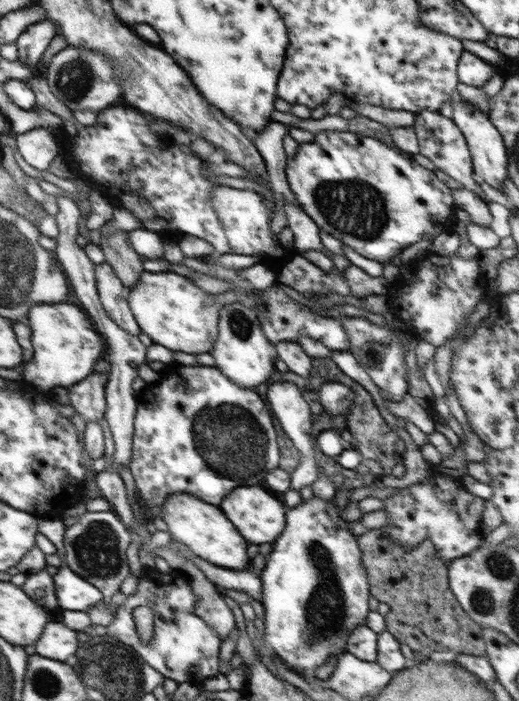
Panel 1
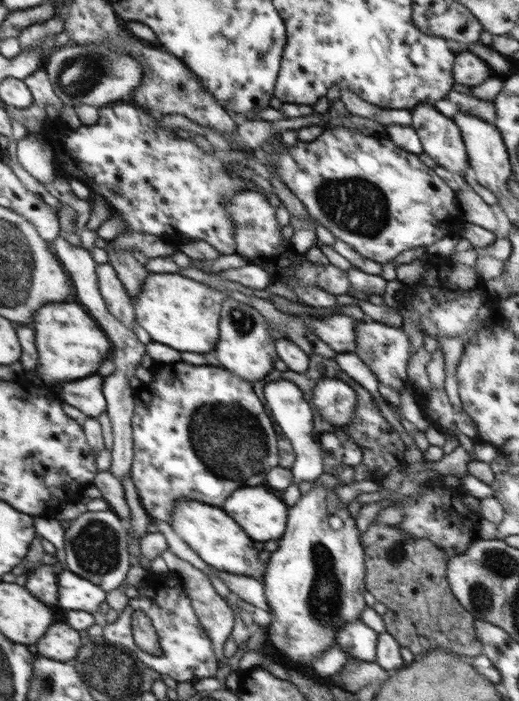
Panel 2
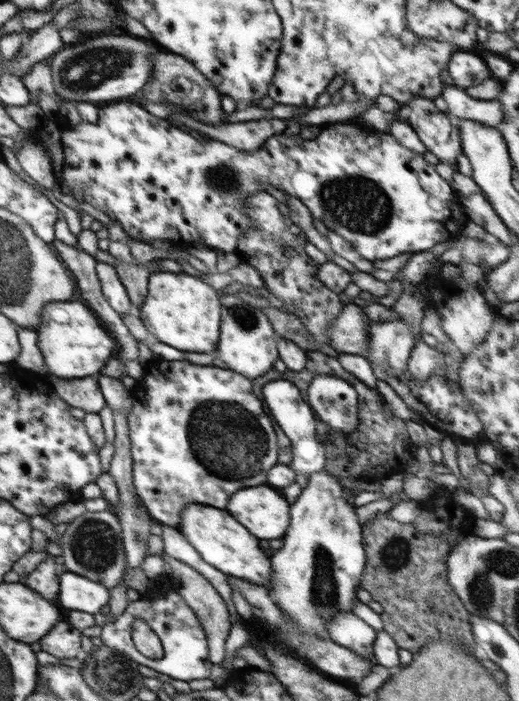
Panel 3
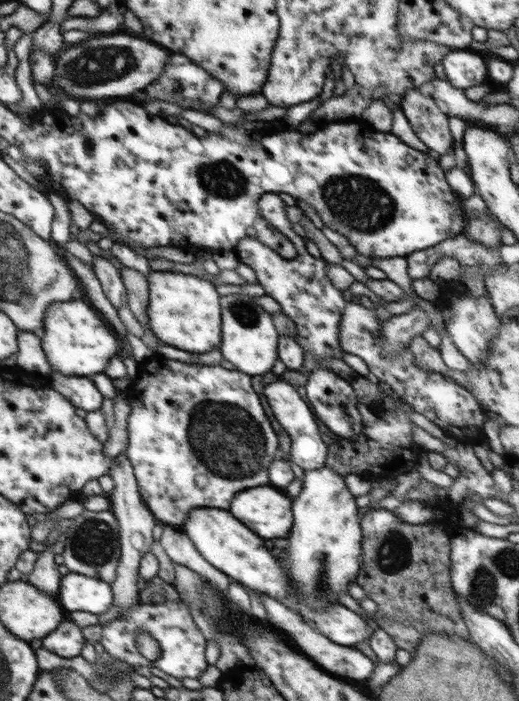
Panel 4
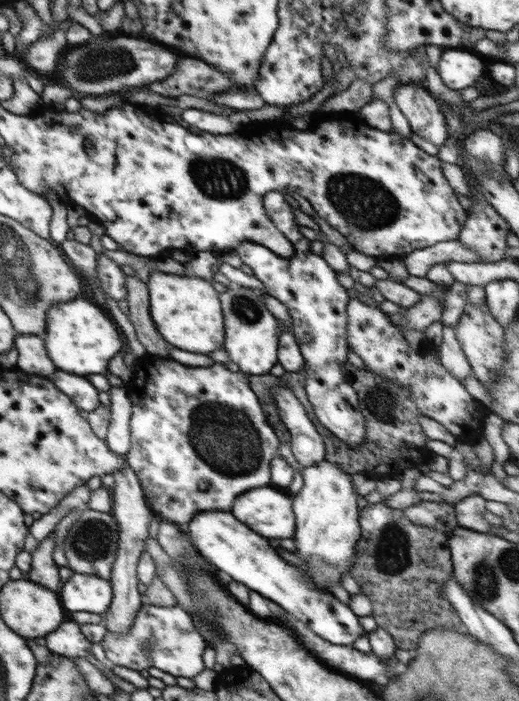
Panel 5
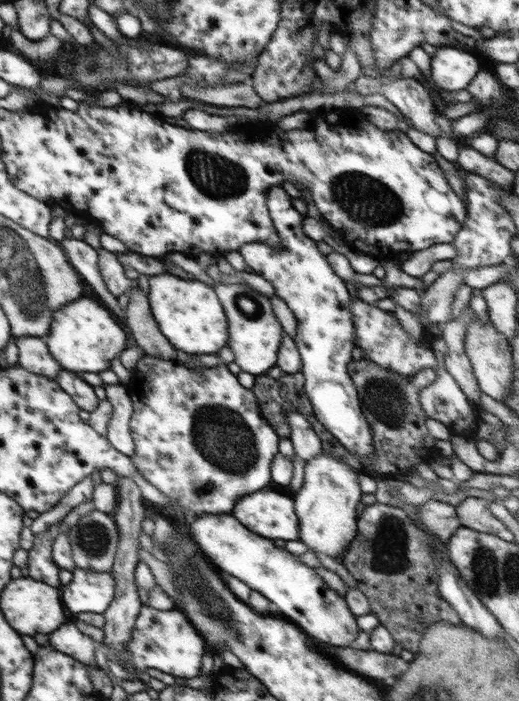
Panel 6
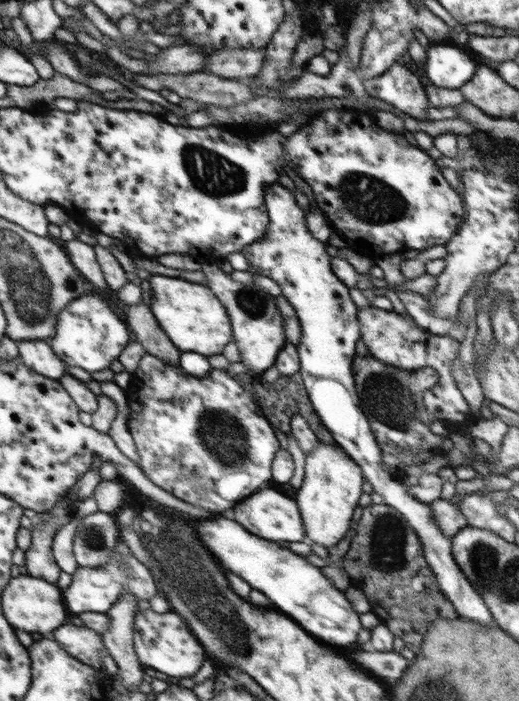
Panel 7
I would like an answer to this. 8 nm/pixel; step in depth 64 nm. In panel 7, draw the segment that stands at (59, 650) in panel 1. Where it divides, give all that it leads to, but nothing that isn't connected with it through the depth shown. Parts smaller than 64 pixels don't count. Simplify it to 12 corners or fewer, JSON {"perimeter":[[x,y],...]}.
{"perimeter":[[70,623],[51,636],[100,670],[100,634]]}

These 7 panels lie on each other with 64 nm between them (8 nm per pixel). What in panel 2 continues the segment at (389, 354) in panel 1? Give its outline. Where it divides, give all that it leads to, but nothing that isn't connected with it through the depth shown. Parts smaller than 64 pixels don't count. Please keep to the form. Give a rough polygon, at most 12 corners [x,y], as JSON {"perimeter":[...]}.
{"perimeter":[[366,319],[355,324],[356,356],[379,382],[400,393],[410,341]]}

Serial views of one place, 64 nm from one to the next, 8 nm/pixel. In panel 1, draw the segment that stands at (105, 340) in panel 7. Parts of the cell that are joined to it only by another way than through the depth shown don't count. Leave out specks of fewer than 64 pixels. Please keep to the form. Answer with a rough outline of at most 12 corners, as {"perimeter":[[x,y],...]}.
{"perimeter":[[38,304],[24,378],[81,384],[104,346],[74,304]]}

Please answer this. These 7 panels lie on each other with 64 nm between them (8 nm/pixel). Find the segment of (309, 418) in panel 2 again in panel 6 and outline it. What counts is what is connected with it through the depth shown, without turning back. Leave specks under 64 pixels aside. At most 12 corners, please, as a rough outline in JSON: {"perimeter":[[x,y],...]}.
{"perimeter":[[296,409],[287,410],[295,454],[308,461],[322,451],[320,438]]}

